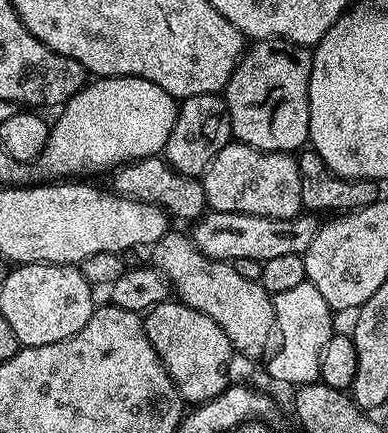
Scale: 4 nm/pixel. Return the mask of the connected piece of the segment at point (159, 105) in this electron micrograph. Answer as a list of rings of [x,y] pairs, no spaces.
[[[96,77],[63,103],[58,111],[59,119],[51,126],[43,154],[37,159],[37,167],[49,176],[73,176],[87,170],[111,170],[114,166],[123,168],[143,158],[162,155],[167,148],[169,132],[173,132],[176,113],[177,99],[149,80]]]

